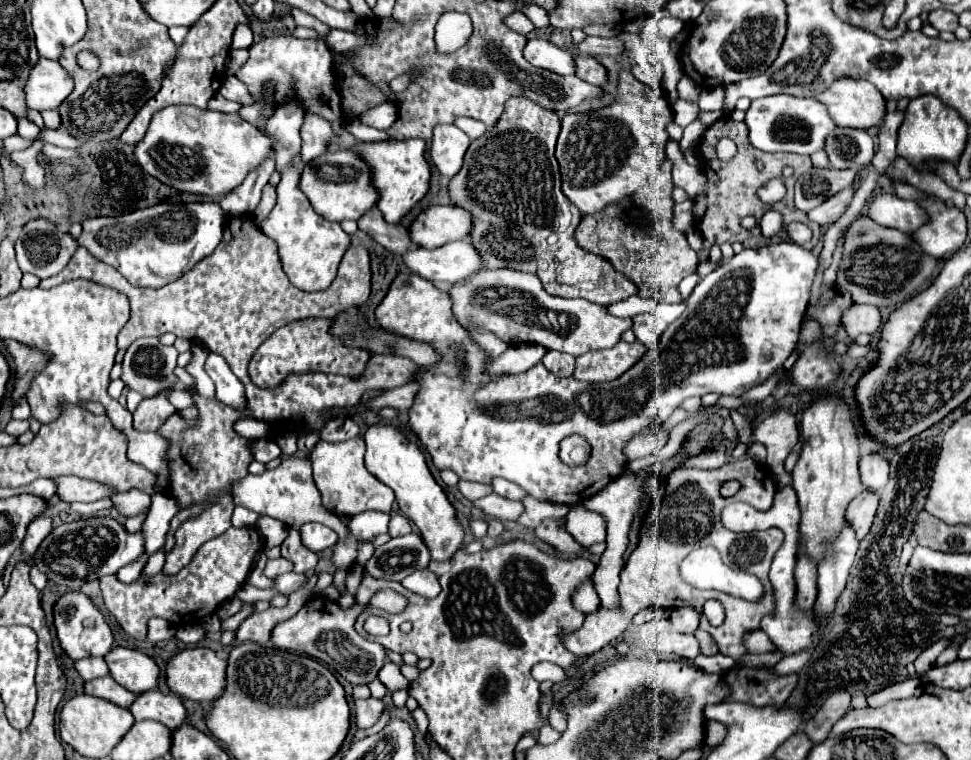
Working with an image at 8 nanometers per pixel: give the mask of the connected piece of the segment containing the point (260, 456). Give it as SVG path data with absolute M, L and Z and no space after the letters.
M257 439L253 445L253 457L259 463L269 463L275 457L281 457L281 449L271 439Z

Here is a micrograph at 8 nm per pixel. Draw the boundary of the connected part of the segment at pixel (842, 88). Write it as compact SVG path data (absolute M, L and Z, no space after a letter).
M843 77L817 95L817 99L827 105L829 115L839 127L867 131L871 127L881 127L887 115L885 99L875 85L867 81Z

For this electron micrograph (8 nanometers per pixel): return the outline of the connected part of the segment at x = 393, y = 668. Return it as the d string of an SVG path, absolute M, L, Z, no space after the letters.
M387 661L385 665L383 665L383 669L379 671L379 679L383 681L383 685L393 693L393 691L397 691L397 689L407 689L407 679L401 675L401 671L399 671L399 665L395 665L393 661Z

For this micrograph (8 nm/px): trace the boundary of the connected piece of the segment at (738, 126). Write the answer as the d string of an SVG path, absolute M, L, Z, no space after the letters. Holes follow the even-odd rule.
M723 117L719 119L713 127L707 129L707 133L703 135L701 143L699 143L699 153L701 153L701 169L703 173L707 175L709 183L707 183L707 193L705 195L699 195L695 197L695 205L693 205L693 213L695 213L695 225L697 229L701 231L703 235L703 241L705 241L705 247L699 251L699 259L705 261L709 259L709 249L711 245L721 245L725 241L729 243L735 243L739 241L743 247L763 247L763 245L771 245L771 243L779 243L779 241L785 241L787 239L787 231L783 227L783 231L771 239L765 239L761 235L761 229L759 225L755 229L743 229L741 227L741 219L747 217L747 215L753 215L757 221L761 221L763 213L769 209L765 203L761 203L761 199L757 197L757 189L773 179L773 177L781 177L781 171L783 167L793 167L795 169L795 175L793 179L797 179L801 173L807 173L809 169L813 169L813 161L809 155L791 155L791 153L763 153L755 147L749 145L749 137L747 137L747 125L745 123L735 123L731 121L729 117ZM721 137L729 137L735 145L737 145L737 155L731 159L731 161L721 161L717 157L717 141ZM761 161L765 165L763 171L759 171L755 167L755 163Z

